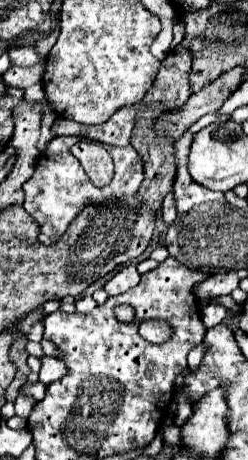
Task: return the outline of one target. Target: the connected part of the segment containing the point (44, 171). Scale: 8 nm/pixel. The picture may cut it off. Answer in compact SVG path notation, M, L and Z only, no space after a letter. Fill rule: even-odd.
M56 136L48 144L48 148L38 156L36 170L28 182L24 182L24 210L38 222L40 226L40 244L54 246L58 238L68 230L70 222L88 206L102 204L104 190L92 186L80 162L70 154L70 146L66 136ZM58 214L58 216L56 216Z

